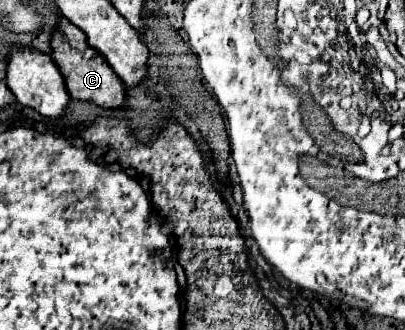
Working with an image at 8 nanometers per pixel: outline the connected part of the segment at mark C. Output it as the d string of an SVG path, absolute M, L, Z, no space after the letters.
M65 17L61 19L61 25L53 33L51 47L53 47L53 59L59 65L73 99L91 101L103 109L121 109L125 105L125 97L127 97L125 83L117 77L111 65L87 43L85 33L79 31L75 25L71 25L69 19Z

